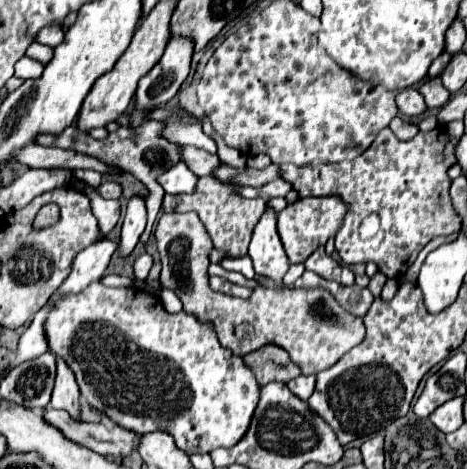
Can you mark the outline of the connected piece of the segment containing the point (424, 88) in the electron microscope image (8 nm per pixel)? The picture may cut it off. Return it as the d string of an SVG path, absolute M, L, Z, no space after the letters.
M432 78L432 80L424 82L418 88L418 92L424 96L428 108L442 108L450 100L450 92L442 86L440 78Z

